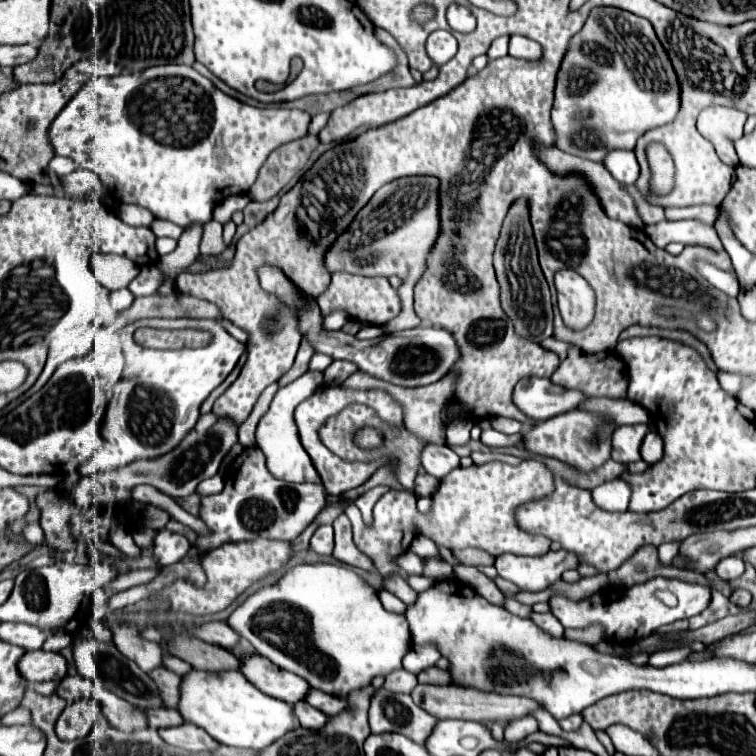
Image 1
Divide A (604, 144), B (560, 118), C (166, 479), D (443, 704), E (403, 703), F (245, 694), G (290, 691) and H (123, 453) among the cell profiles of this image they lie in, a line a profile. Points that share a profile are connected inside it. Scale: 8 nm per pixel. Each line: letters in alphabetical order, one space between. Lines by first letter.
A B
C
D
E
F
G
H

